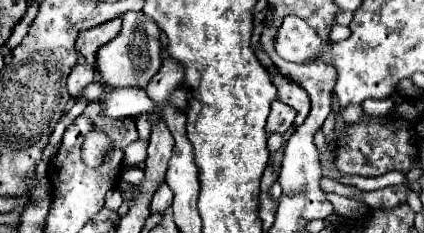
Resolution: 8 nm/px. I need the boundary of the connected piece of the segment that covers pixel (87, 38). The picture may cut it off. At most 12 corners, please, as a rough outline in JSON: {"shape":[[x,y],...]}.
{"shape":[[114,18],[80,32],[78,52],[96,66],[96,50],[110,42],[122,28]]}

